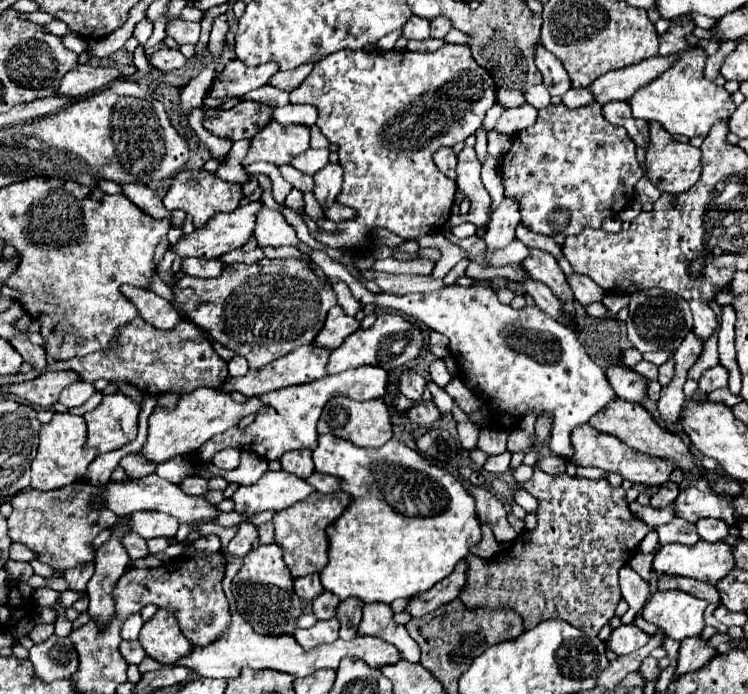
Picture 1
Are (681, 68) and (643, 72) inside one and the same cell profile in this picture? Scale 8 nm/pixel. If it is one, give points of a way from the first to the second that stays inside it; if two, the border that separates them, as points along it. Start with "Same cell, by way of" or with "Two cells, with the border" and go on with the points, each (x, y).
Two cells, with the border (628, 102), (630, 97), (640, 87), (651, 83), (657, 76), (667, 71), (677, 59), (676, 54), (666, 55), (665, 57), (657, 56)

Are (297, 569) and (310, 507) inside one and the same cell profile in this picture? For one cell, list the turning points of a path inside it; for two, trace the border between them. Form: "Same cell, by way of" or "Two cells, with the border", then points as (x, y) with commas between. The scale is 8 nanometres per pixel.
Same cell, by way of (305, 538)

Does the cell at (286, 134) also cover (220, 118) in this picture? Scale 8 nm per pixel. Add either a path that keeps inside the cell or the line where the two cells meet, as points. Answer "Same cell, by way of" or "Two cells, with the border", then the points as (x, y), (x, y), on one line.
Two cells, with the border (250, 140), (252, 140), (252, 137), (256, 135), (256, 133), (260, 131), (261, 128), (264, 128), (265, 124), (268, 124), (271, 120)

